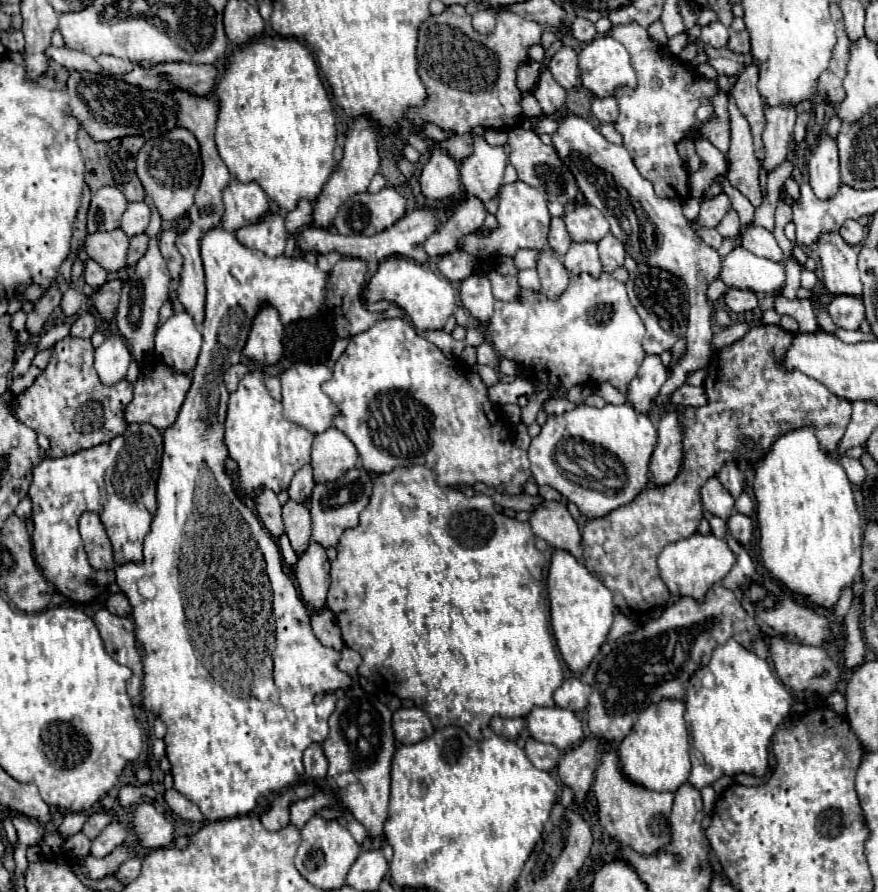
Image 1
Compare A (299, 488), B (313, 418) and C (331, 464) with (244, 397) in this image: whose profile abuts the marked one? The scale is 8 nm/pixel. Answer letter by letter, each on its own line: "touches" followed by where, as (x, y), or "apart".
A: touches (294, 473)
B: touches (292, 421)
C: touches (311, 448)

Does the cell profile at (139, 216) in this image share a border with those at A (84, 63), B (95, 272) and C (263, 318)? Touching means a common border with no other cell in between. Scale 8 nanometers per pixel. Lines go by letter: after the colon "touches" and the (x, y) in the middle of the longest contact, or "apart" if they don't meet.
A: apart
B: apart
C: apart

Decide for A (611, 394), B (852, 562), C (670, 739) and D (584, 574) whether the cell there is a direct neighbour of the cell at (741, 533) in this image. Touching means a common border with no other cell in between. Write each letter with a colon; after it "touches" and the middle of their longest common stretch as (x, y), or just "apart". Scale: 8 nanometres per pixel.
A: apart
B: touches (755, 524)
C: apart
D: apart

